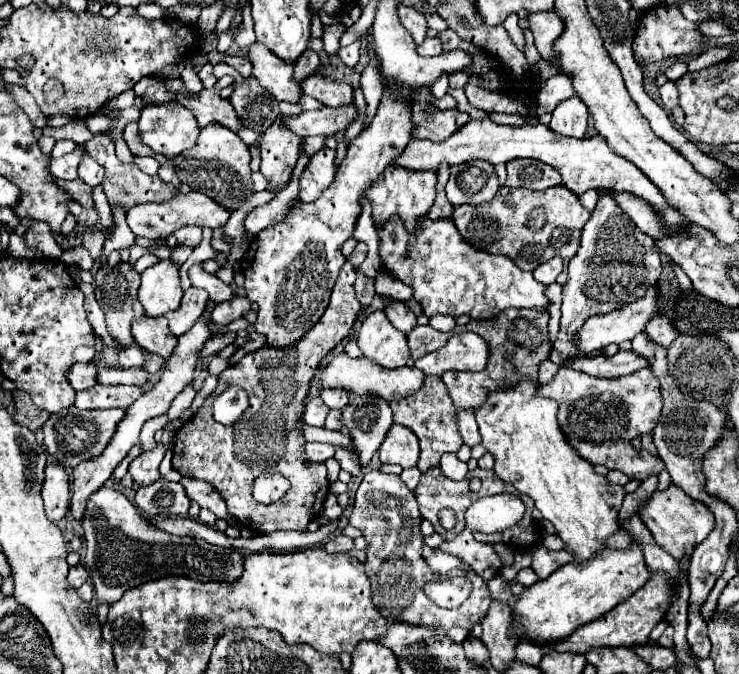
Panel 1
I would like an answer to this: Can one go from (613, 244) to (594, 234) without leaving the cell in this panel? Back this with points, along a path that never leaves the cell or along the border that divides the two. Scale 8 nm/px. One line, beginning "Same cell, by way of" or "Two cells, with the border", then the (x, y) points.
Same cell, by way of (603, 233)

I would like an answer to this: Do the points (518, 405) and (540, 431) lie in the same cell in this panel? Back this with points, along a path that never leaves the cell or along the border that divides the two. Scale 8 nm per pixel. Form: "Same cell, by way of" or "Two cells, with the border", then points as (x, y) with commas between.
Same cell, by way of (529, 418)

